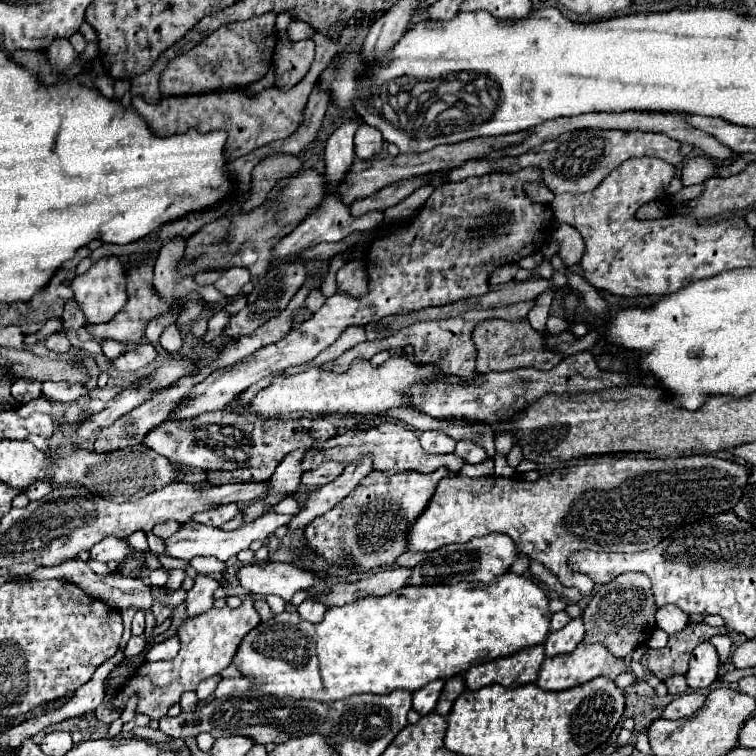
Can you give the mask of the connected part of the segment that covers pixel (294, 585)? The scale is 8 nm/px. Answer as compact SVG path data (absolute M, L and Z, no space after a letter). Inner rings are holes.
M265 560L243 564L237 570L237 580L251 594L277 594L285 600L291 600L295 592L311 588L319 578L313 572L301 570L293 564Z

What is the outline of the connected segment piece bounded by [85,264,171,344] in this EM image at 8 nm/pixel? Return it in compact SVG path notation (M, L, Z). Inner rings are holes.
M151 264L135 266L135 268L129 270L129 274L127 274L127 294L129 294L129 302L111 322L99 324L99 326L85 326L87 332L91 332L97 338L113 338L113 340L119 340L119 342L137 344L141 340L143 332L145 332L145 326L153 318L157 318L159 314L163 314L165 310L171 308L167 302L163 302L163 298L153 288L153 266Z

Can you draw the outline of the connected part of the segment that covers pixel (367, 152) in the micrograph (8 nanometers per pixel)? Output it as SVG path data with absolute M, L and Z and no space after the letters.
M363 123L355 132L355 156L357 158L375 158L383 149L382 134L376 128Z

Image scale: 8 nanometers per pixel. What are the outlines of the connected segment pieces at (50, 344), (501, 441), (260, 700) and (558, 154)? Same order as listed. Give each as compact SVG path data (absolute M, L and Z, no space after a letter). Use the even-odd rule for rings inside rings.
M57 332L57 334L51 334L51 336L47 338L45 346L47 346L49 350L57 352L57 354L63 354L63 352L69 352L71 342L69 342L69 338L67 338L65 334L59 334L59 332Z
M503 432L503 436L497 438L495 450L497 450L497 454L501 454L501 456L507 456L507 454L509 454L509 450L511 450L511 432Z
M249 690L247 694L231 694L229 698L217 698L191 714L181 712L177 718L163 716L159 724L161 730L173 738L187 738L187 736L197 736L201 732L209 732L215 738L247 736L255 744L271 744L271 742L283 744L291 738L313 734L315 726L323 722L327 712L329 704L313 700L297 702L295 698L273 698L269 694L261 694L259 690Z
M581 128L573 132L565 132L555 140L545 142L541 148L531 150L523 156L517 158L503 158L503 160L487 160L482 158L466 162L457 170L448 172L444 177L449 182L460 182L471 176L483 176L495 170L495 172L517 172L521 168L533 166L541 170L545 186L555 192L573 192L573 194L583 194L595 190L609 172L613 172L621 162L635 158L635 156L653 156L661 158L673 166L681 164L685 156L679 152L681 142L669 138L667 134L657 134L657 132L643 132L643 130L591 130L591 128Z

